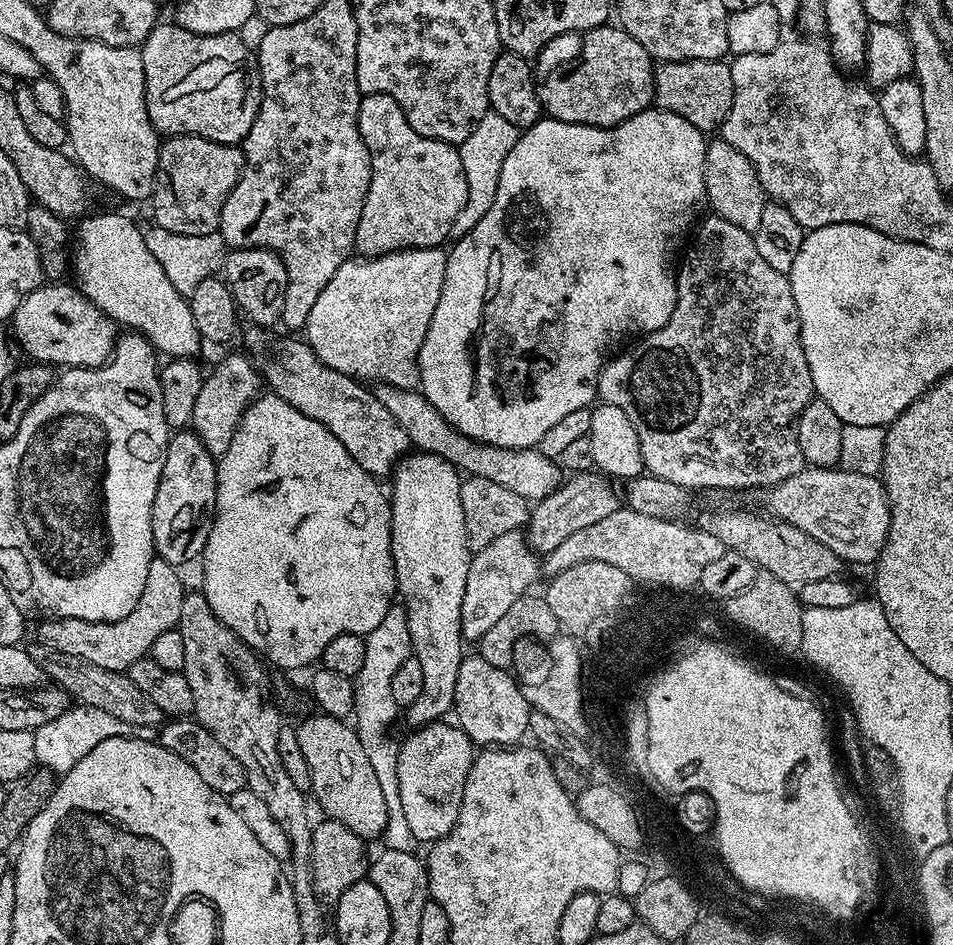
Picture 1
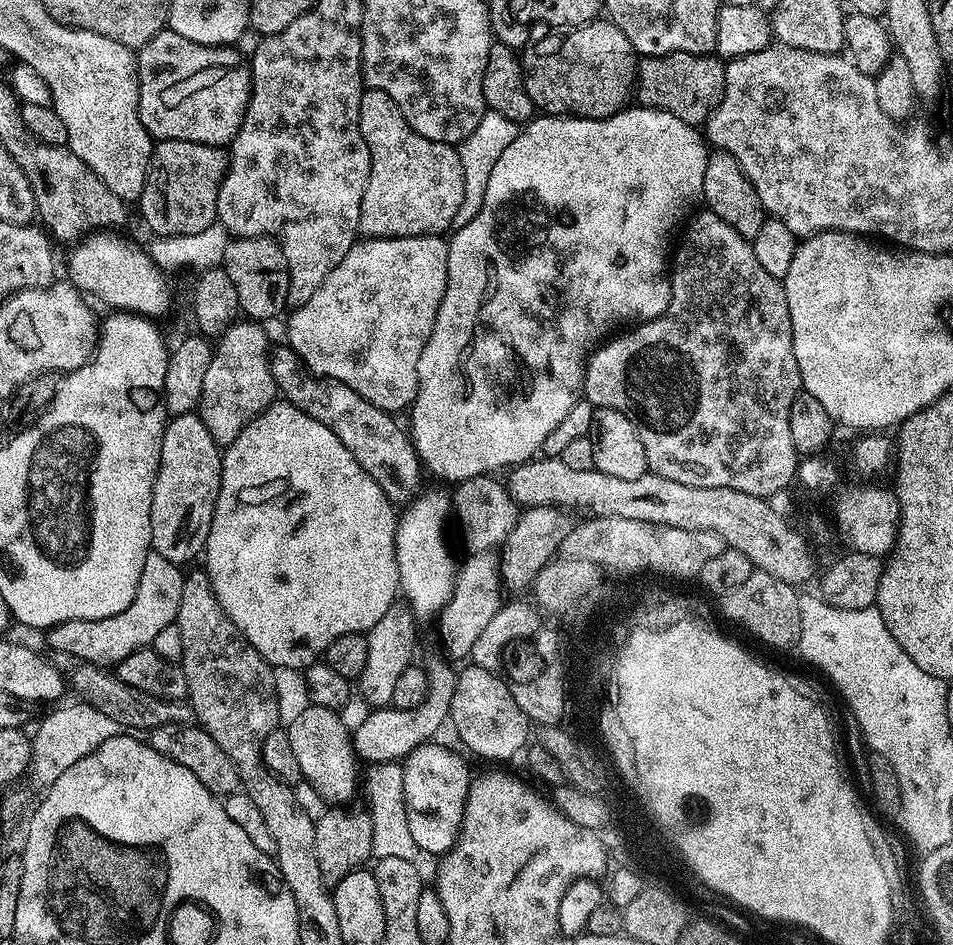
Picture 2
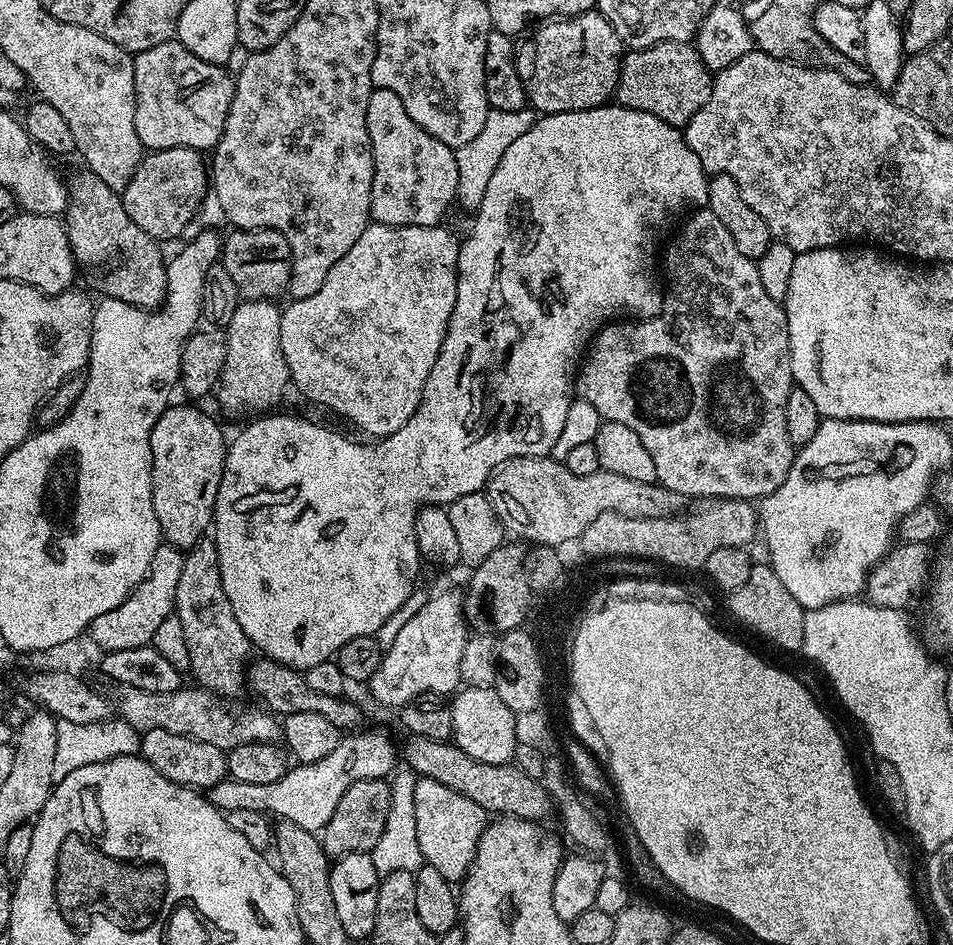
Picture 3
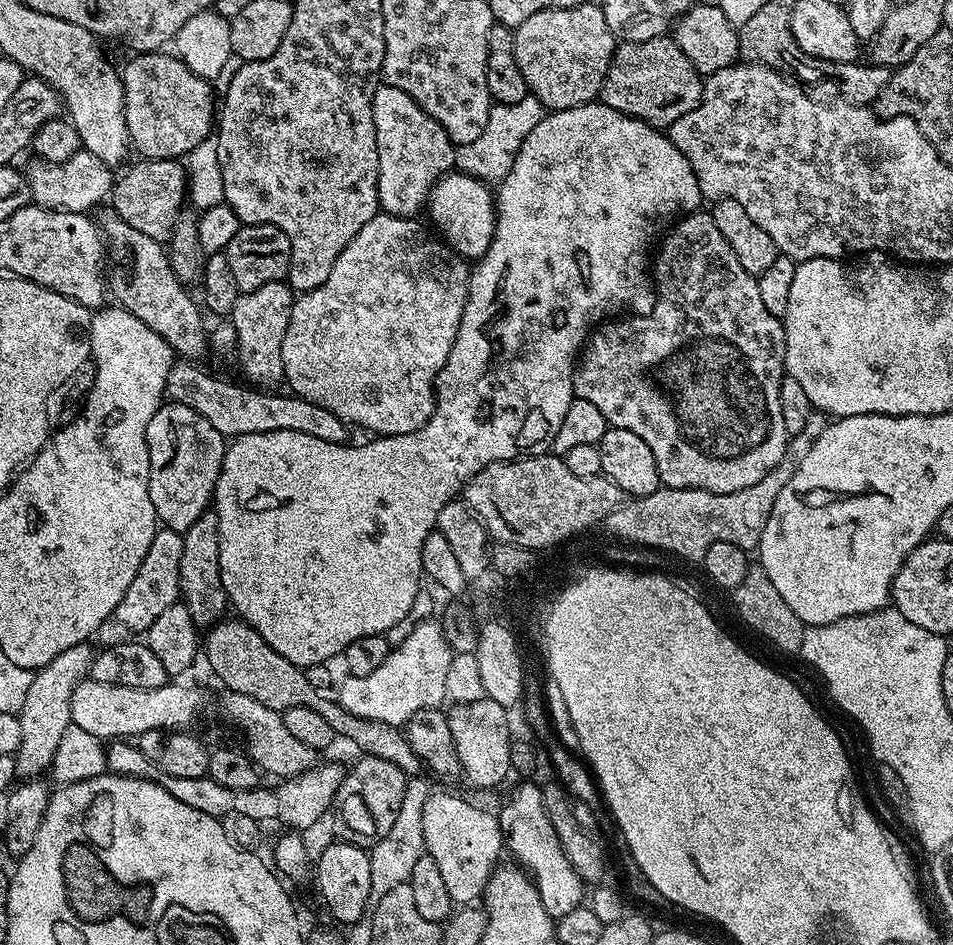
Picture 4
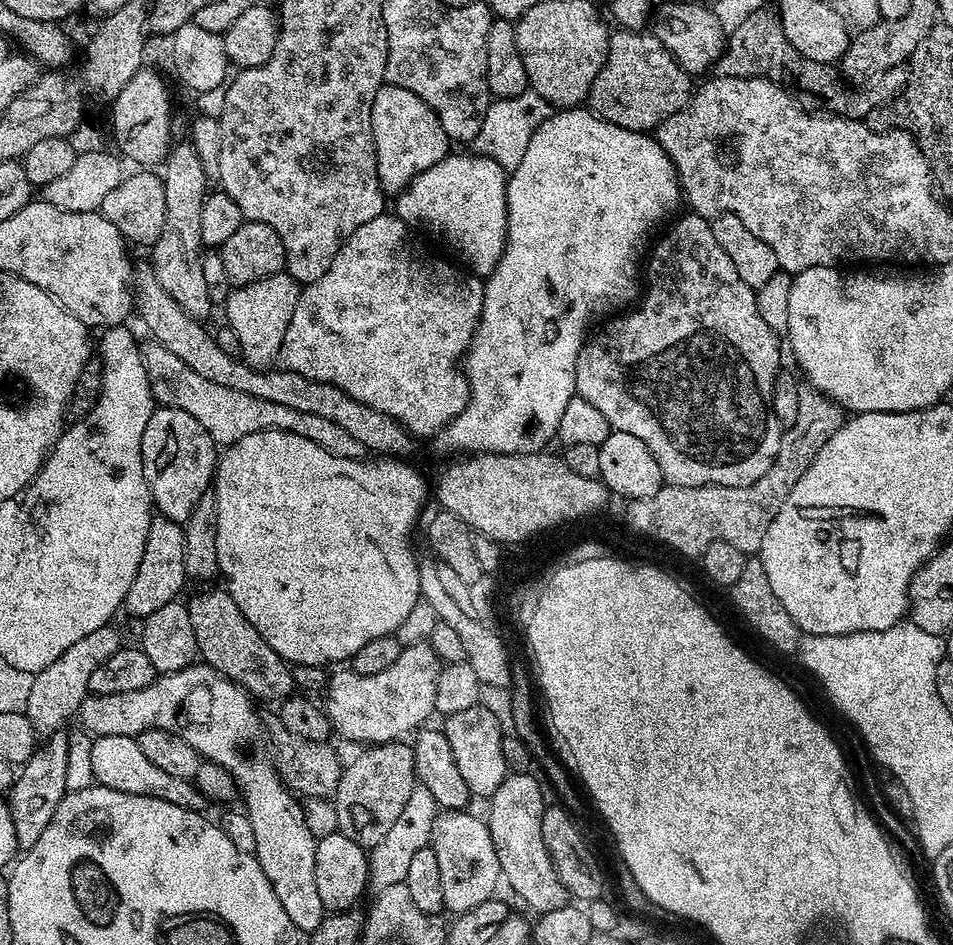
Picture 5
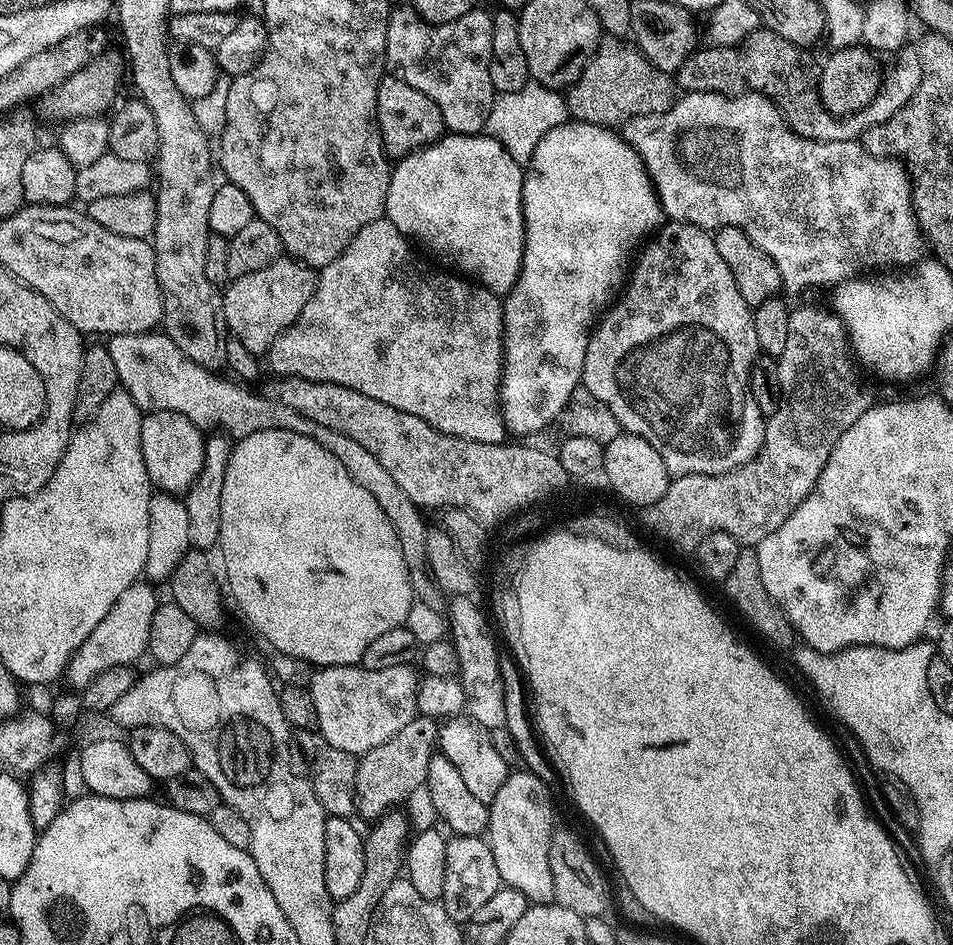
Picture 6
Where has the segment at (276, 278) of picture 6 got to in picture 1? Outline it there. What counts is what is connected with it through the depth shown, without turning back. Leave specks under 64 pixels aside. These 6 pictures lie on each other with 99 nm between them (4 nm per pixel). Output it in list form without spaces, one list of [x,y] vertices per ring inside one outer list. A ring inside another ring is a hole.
[[[247,355],[228,356],[213,372],[209,371],[202,382],[202,390],[198,390],[198,399],[194,401],[191,431],[206,446],[212,457],[218,458],[226,454],[230,447],[230,438],[234,438],[234,430],[239,426],[244,412],[253,400],[262,392],[262,377]]]

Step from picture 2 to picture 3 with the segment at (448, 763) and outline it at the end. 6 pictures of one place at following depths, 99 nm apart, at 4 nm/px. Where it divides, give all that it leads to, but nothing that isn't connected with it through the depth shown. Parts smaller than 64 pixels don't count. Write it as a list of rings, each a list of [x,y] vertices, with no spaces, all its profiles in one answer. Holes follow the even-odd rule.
[[[421,776],[414,786],[414,822],[418,826],[418,846],[424,855],[424,863],[434,866],[434,870],[438,870],[438,874],[442,874],[442,878],[446,878],[452,885],[459,885],[472,864],[480,836],[490,823],[489,813],[478,806],[478,802],[470,802],[470,798],[458,794],[458,790],[450,790],[450,786],[434,778]]]

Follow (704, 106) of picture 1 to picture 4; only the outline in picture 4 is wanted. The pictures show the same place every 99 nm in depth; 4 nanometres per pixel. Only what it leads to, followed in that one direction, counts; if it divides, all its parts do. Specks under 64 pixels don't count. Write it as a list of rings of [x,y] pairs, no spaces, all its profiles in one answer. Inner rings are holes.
[[[665,34],[646,42],[625,40],[617,43],[598,100],[610,106],[610,110],[618,110],[623,116],[664,130],[668,125],[678,122],[682,114],[690,114],[690,110],[698,106],[703,92],[704,80],[700,72],[694,70],[690,58],[682,54],[675,39]]]

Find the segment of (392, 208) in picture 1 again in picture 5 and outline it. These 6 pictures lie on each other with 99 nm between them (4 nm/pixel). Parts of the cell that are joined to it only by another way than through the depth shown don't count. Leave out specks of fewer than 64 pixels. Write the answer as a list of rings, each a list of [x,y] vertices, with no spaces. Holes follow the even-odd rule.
[[[383,83],[374,94],[374,102],[370,110],[370,126],[374,130],[374,146],[378,162],[378,178],[385,194],[399,194],[411,184],[412,179],[442,162],[450,154],[450,141],[446,130],[442,130],[442,122],[438,122],[438,114],[418,98],[418,94],[410,90],[402,90],[402,86]]]

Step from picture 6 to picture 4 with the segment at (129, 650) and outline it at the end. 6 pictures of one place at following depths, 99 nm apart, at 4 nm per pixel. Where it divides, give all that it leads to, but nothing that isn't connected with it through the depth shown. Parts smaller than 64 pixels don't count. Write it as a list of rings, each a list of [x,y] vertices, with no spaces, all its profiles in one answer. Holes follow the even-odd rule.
[[[85,642],[70,646],[70,650],[62,650],[62,654],[58,654],[58,658],[54,658],[45,668],[39,669],[34,682],[30,682],[26,703],[18,714],[22,726],[22,742],[15,755],[17,777],[40,778],[51,769],[58,742],[62,742],[62,734],[73,727],[70,698],[74,694],[74,686],[81,684],[89,675],[94,655],[94,648],[90,645]]]

